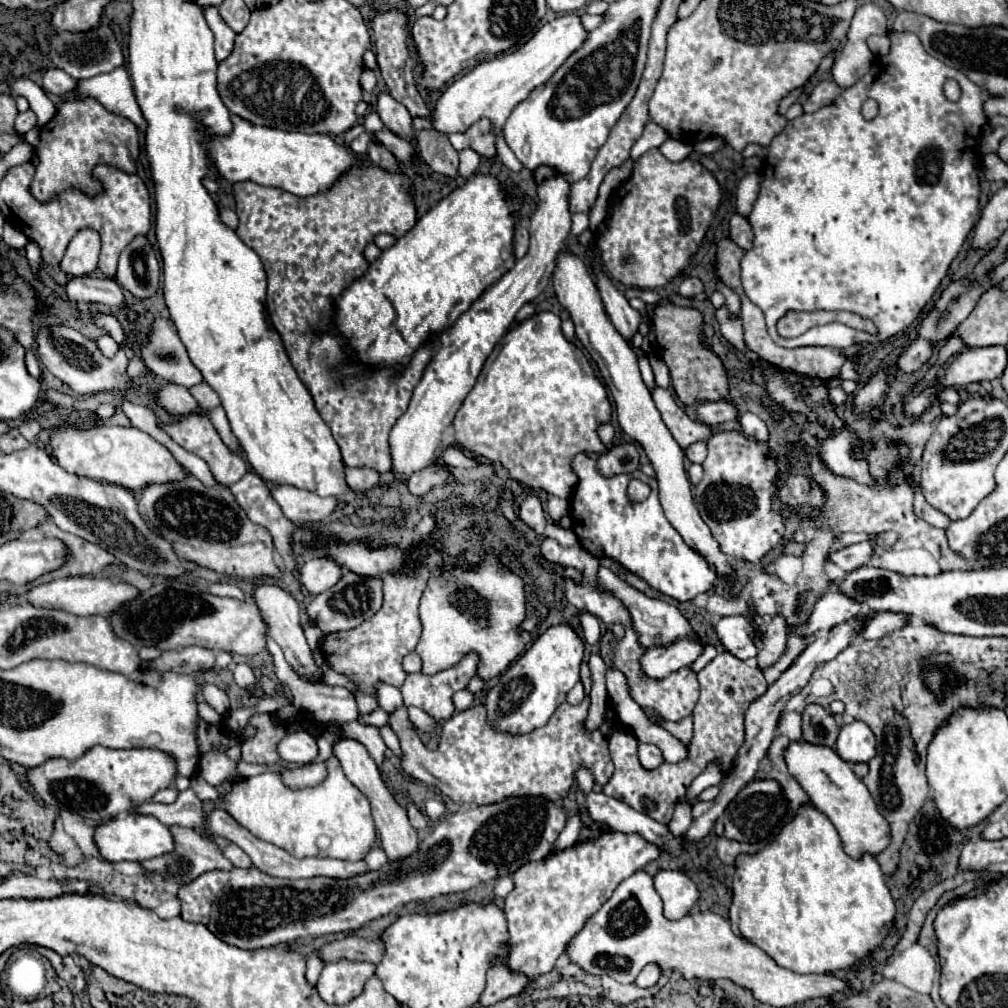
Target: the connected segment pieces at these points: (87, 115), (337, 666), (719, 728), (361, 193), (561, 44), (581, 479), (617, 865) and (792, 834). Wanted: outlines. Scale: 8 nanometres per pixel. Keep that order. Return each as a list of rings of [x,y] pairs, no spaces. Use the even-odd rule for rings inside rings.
[[[76,98],[64,102],[54,118],[40,128],[40,142],[34,152],[40,162],[30,192],[38,202],[48,202],[70,188],[78,188],[80,192],[86,192],[86,196],[96,196],[104,192],[102,182],[92,176],[96,166],[110,166],[136,174],[140,154],[138,128],[130,120],[108,112],[94,98]]]
[[[428,514],[424,516],[416,526],[416,538],[414,544],[426,544],[428,548],[422,548],[412,554],[414,560],[426,562],[426,566],[420,566],[420,572],[404,572],[404,574],[386,574],[382,578],[382,592],[384,602],[382,608],[368,620],[364,620],[358,628],[342,630],[342,632],[330,632],[322,640],[322,652],[324,660],[330,664],[332,670],[344,674],[350,678],[350,682],[362,690],[364,694],[370,694],[378,698],[376,686],[380,682],[392,684],[400,688],[406,680],[406,672],[402,670],[402,658],[410,654],[420,636],[422,636],[422,622],[418,620],[418,602],[422,598],[422,592],[426,588],[426,580],[434,566],[438,564],[440,556],[430,548],[434,540],[428,538],[428,534],[434,530],[434,518]]]
[[[730,652],[718,654],[710,664],[697,674],[700,684],[700,697],[693,710],[693,736],[686,744],[688,756],[678,764],[664,762],[656,770],[644,770],[638,760],[638,744],[626,730],[616,730],[608,740],[610,756],[614,756],[614,774],[602,786],[602,792],[614,796],[628,804],[630,808],[654,818],[656,822],[668,822],[674,812],[676,798],[684,796],[692,780],[706,768],[710,760],[722,760],[722,768],[728,770],[740,744],[744,742],[744,710],[748,704],[766,692],[768,684],[756,666],[734,658]]]
[[[368,158],[358,160],[352,168],[348,168],[328,190],[318,192],[308,198],[294,196],[282,188],[260,186],[256,182],[236,182],[232,186],[238,214],[238,230],[240,240],[252,248],[266,270],[268,276],[268,296],[266,310],[272,320],[272,326],[282,338],[286,354],[296,368],[300,380],[308,386],[316,410],[322,420],[330,426],[332,436],[336,438],[344,464],[350,468],[372,468],[378,474],[390,470],[390,452],[388,452],[388,434],[396,420],[406,412],[410,396],[422,372],[430,360],[430,344],[420,348],[410,366],[404,372],[394,372],[388,368],[370,370],[364,364],[348,364],[344,354],[344,340],[330,330],[332,316],[332,298],[338,296],[354,278],[362,276],[368,270],[368,262],[364,260],[364,248],[374,240],[376,234],[392,234],[402,236],[416,224],[416,206],[414,206],[414,184],[404,172],[386,172],[376,164],[370,164]],[[316,330],[322,330],[324,336],[316,336]]]
[[[566,14],[560,18],[554,18],[552,22],[544,24],[524,46],[520,46],[514,52],[506,52],[500,54],[488,62],[478,64],[474,70],[470,70],[468,74],[460,76],[458,80],[454,80],[452,84],[446,86],[446,90],[442,92],[442,96],[436,100],[436,106],[432,110],[430,116],[414,116],[412,118],[412,126],[414,132],[426,130],[426,128],[434,128],[438,132],[444,134],[452,134],[452,132],[464,132],[468,130],[470,124],[474,124],[480,118],[490,118],[496,126],[496,148],[498,148],[498,156],[502,160],[502,164],[512,170],[512,172],[520,172],[524,166],[520,164],[520,160],[514,156],[514,152],[508,148],[508,144],[504,142],[502,136],[502,128],[506,118],[510,116],[512,108],[522,102],[536,86],[544,84],[562,64],[564,60],[582,46],[586,38],[586,32],[580,24],[580,16],[576,14]]]
[[[582,452],[574,456],[572,470],[578,478],[570,498],[572,532],[586,552],[596,558],[612,558],[620,562],[628,572],[640,576],[652,588],[680,602],[692,600],[696,594],[708,592],[714,586],[716,572],[698,552],[686,546],[682,536],[666,520],[658,500],[656,478],[646,478],[640,470],[606,478],[598,472],[596,458]],[[632,478],[650,482],[652,494],[644,502],[632,502],[628,498],[626,488]]]
[[[602,832],[594,840],[578,842],[540,862],[530,862],[510,874],[514,888],[504,900],[504,914],[510,932],[508,968],[526,978],[548,974],[566,944],[582,930],[586,920],[612,896],[616,886],[657,859],[662,850],[638,834]]]
[[[802,804],[796,812],[796,816],[784,824],[780,828],[780,832],[774,836],[774,840],[770,844],[766,844],[762,850],[754,852],[754,854],[740,854],[736,858],[736,872],[734,872],[734,884],[732,884],[732,904],[730,904],[730,924],[736,924],[738,934],[742,934],[742,938],[746,938],[748,942],[756,944],[758,948],[762,948],[778,966],[788,968],[792,972],[798,974],[824,974],[824,972],[834,972],[834,970],[842,970],[842,968],[850,968],[856,960],[862,960],[868,952],[872,952],[886,936],[888,932],[888,924],[894,922],[894,900],[890,896],[890,890],[882,878],[882,870],[878,866],[878,862],[874,860],[874,856],[870,854],[862,854],[860,858],[850,858],[840,842],[840,836],[834,828],[834,824],[812,804]]]

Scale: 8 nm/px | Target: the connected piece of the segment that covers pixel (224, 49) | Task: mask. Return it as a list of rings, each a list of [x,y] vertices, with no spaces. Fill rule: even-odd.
[[[206,6],[204,8],[204,16],[208,26],[214,32],[214,50],[216,50],[216,60],[224,60],[234,46],[234,30],[220,18],[220,12],[216,6]]]

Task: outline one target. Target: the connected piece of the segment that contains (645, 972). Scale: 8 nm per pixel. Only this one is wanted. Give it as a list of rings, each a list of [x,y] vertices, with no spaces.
[[[646,964],[646,968],[642,968],[642,972],[636,978],[636,984],[640,988],[650,988],[658,982],[660,976],[662,976],[662,968],[658,968],[658,964]]]

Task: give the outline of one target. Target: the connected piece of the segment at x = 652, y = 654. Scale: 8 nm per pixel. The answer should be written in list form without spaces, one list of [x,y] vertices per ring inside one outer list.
[[[688,640],[674,642],[668,648],[650,648],[648,652],[642,654],[640,668],[644,676],[652,680],[662,680],[668,674],[692,664],[700,652],[702,652],[702,646]]]

